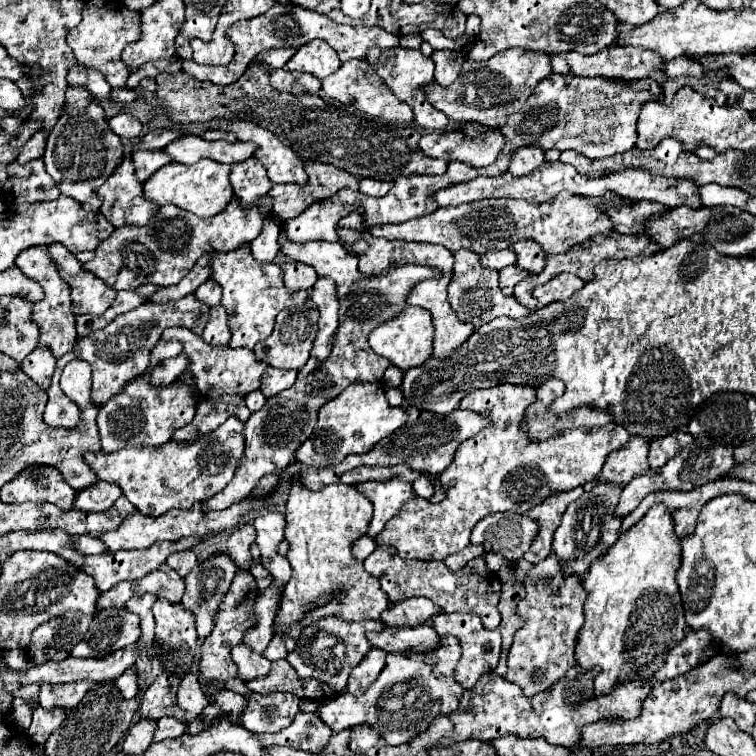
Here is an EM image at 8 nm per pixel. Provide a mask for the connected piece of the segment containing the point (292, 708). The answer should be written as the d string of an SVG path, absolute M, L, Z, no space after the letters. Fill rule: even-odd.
M293 693L245 695L249 703L245 705L245 715L241 715L241 725L251 733L277 733L289 727L297 713L301 713L301 697Z

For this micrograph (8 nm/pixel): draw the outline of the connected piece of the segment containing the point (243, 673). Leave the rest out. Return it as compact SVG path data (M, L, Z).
M237 645L231 651L231 659L237 665L237 673L239 677L247 683L249 679L255 677L263 677L267 675L267 659L261 659L259 653L251 651L251 647L247 645Z

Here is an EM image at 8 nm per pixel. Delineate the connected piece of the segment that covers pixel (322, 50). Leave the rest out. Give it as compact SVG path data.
M315 39L315 41L299 47L295 57L287 63L289 71L311 73L319 79L325 79L339 67L341 67L341 61L337 57L337 51L333 51L333 47L329 47L321 39Z

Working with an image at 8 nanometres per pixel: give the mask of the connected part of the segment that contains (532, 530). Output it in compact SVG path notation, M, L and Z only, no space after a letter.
M493 513L481 519L471 533L471 543L485 547L485 553L499 553L509 561L521 559L537 535L537 523L527 515Z

